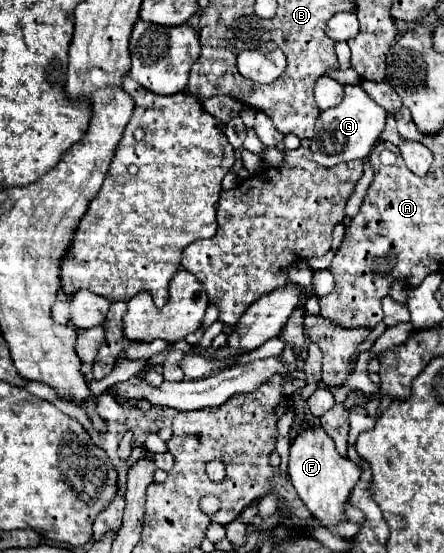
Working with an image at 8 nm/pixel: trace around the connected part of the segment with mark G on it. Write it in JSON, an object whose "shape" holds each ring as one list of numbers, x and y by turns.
{"shape":[[346,84,344,100,336,108,324,110,316,120,316,130,314,130,316,134,310,146,314,162,324,168,330,168,340,162,350,162,356,158,364,160,378,142,378,136,384,130,384,120,386,120,386,110,382,106,378,106,360,86]]}

